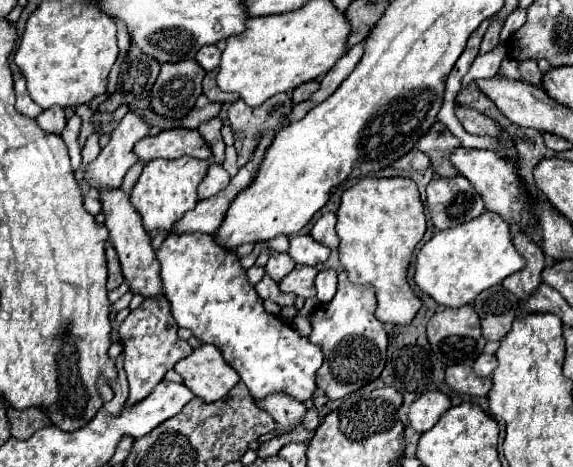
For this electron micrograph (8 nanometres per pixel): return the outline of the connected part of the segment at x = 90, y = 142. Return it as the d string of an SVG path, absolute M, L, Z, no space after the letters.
M93 132L93 134L87 138L87 142L85 142L85 146L83 146L83 166L89 164L91 160L95 160L95 156L101 152L101 148L99 148L99 134L101 134L101 132Z

